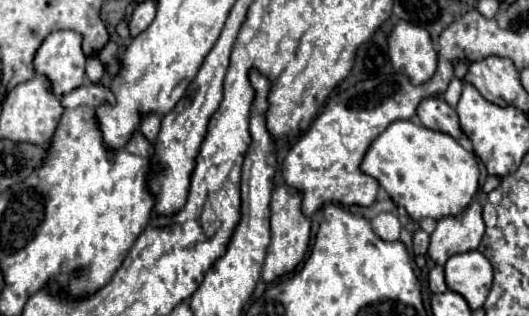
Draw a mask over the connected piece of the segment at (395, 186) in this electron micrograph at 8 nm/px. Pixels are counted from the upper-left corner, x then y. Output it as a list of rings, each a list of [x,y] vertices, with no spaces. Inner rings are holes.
[[[400,119],[388,125],[388,129],[370,145],[362,161],[362,171],[374,177],[384,187],[392,201],[408,211],[416,221],[426,217],[460,217],[478,193],[478,161],[476,155],[466,151],[456,139],[446,133],[426,129],[424,125],[408,119]]]

